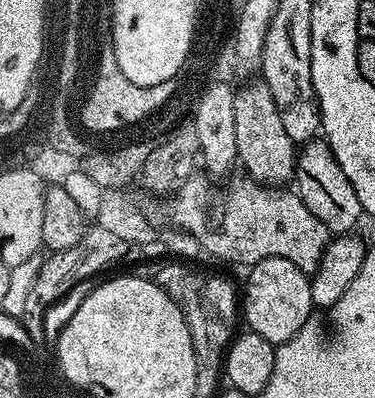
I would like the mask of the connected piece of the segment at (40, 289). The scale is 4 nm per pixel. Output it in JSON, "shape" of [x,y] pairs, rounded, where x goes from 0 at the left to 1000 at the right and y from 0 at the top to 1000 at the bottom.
{"shape":[[[261,560],[229,573],[219,601],[205,613],[171,628],[144,631],[123,643],[112,676],[99,691],[99,706],[93,706],[72,751],[77,776],[133,771],[133,766],[171,749],[195,721],[221,706],[245,704],[248,691],[323,653],[352,626],[349,611]]]}

